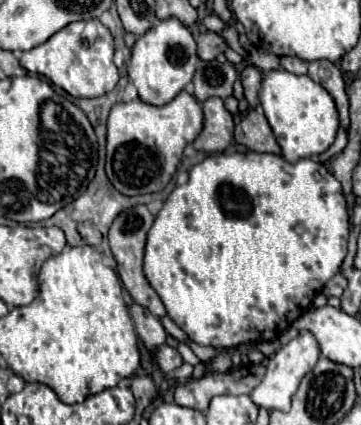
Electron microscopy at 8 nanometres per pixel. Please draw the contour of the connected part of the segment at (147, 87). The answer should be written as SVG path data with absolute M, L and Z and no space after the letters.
M166 19L136 39L132 47L128 77L138 89L138 95L144 103L160 107L164 103L170 103L180 91L184 91L186 83L190 83L192 75L196 73L196 63L198 55L192 33L178 19Z

